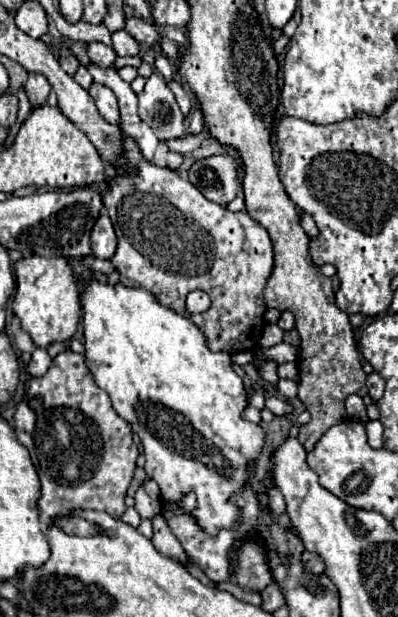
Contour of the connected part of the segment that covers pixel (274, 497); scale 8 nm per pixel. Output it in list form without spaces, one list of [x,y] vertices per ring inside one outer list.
[[[269,488],[269,496],[271,496],[271,510],[273,510],[273,514],[285,514],[287,512],[287,506],[285,506],[285,500],[283,500],[283,494],[277,490],[277,488]]]

